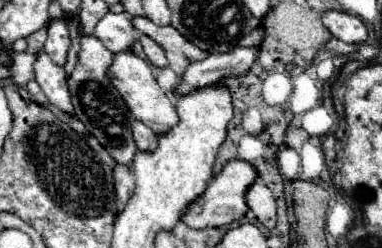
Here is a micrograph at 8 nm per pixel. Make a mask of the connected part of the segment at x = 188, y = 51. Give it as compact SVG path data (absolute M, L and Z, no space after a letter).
M133 18L133 26L163 46L163 50L167 52L169 68L177 76L183 76L185 68L191 62L205 60L209 56L205 50L201 50L195 44L191 44L189 40L185 40L173 26L155 26L149 18Z

